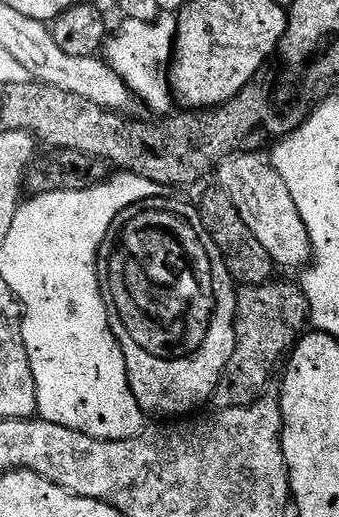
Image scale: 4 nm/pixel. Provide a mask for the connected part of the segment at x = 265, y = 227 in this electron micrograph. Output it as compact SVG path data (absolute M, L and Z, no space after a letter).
M262 153L234 154L219 163L218 174L218 189L233 200L233 208L241 212L241 220L257 236L261 248L269 252L272 263L287 270L302 271L312 261L309 232L305 220L301 220L301 212L297 212L297 204L293 204L293 196L289 196L289 188L285 188L285 180L281 180L270 161Z

